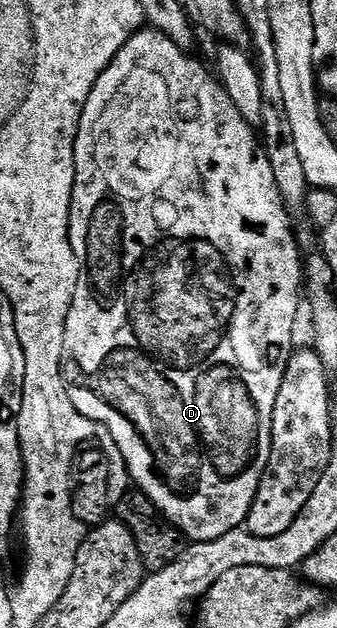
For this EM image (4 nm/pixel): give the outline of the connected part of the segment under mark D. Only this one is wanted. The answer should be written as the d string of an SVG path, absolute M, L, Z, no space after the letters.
M141 28L136 35L125 44L120 51L112 57L112 63L98 76L94 88L84 105L84 111L78 124L76 133L76 183L72 189L72 207L68 210L68 242L72 245L72 251L80 262L80 279L74 292L74 300L70 304L70 312L66 316L66 336L64 337L64 355L60 369L64 375L64 388L67 401L74 404L74 408L84 417L88 417L96 426L105 426L109 434L118 444L118 452L128 465L131 481L147 496L149 500L160 510L160 513L168 519L172 525L179 528L185 539L193 543L218 540L231 530L241 529L248 521L248 513L254 504L254 496L260 487L262 476L266 472L266 464L270 460L272 451L272 421L274 420L274 404L278 400L278 388L282 388L282 376L286 376L286 364L292 359L294 345L292 337L296 334L296 313L302 308L302 253L298 245L297 235L292 234L292 222L289 211L286 209L282 196L278 192L278 184L274 184L274 172L270 172L270 160L264 153L264 147L257 131L234 108L234 100L225 92L223 86L214 77L213 71L208 70L196 58L188 55L189 51L183 46L174 44L160 30Z

